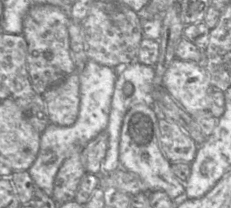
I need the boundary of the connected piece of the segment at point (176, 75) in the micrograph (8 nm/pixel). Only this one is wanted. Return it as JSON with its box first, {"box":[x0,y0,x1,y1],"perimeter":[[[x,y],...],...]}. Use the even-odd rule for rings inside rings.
{"box":[162,58,213,113],"perimeter":[[[175,58],[162,78],[162,86],[187,113],[209,111],[213,87],[204,67]]]}

